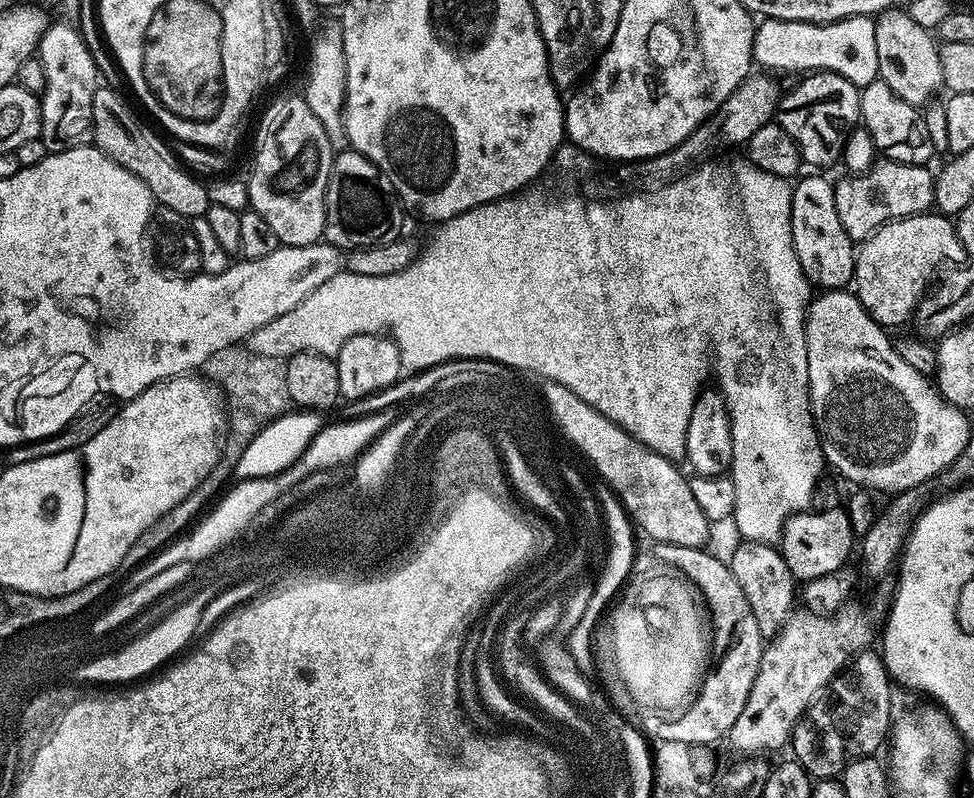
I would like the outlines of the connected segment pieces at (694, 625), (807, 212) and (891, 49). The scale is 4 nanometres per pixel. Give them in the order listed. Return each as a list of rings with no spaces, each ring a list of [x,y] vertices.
[[[651,550],[639,551],[635,555],[632,569],[629,570],[628,578],[623,584],[623,589],[615,601],[617,606],[622,606],[622,610],[611,610],[616,614],[616,660],[620,660],[620,672],[624,672],[624,680],[628,680],[628,688],[636,692],[636,700],[644,700],[644,704],[674,704],[680,700],[680,696],[688,696],[688,688],[696,684],[696,676],[700,677],[700,660],[704,660],[704,644],[700,644],[700,616],[696,616],[696,608],[692,608],[692,596],[688,596],[688,591],[692,585],[685,580],[682,573],[670,573],[663,564],[657,564],[658,557]]]
[[[808,176],[805,180],[797,179],[792,191],[792,237],[794,252],[798,254],[798,262],[804,271],[804,278],[809,285],[820,287],[820,290],[844,290],[853,283],[856,270],[856,254],[854,242],[846,234],[846,226],[842,226],[842,218],[838,218],[838,206],[834,202],[836,193],[833,181],[824,176]]]
[[[891,6],[883,9],[875,17],[876,38],[878,52],[879,79],[885,80],[890,88],[899,93],[904,100],[910,101],[911,104],[924,106],[924,103],[931,98],[943,85],[942,62],[940,61],[940,50],[937,41],[932,41],[933,33],[929,29],[923,28],[911,17],[908,10]]]

